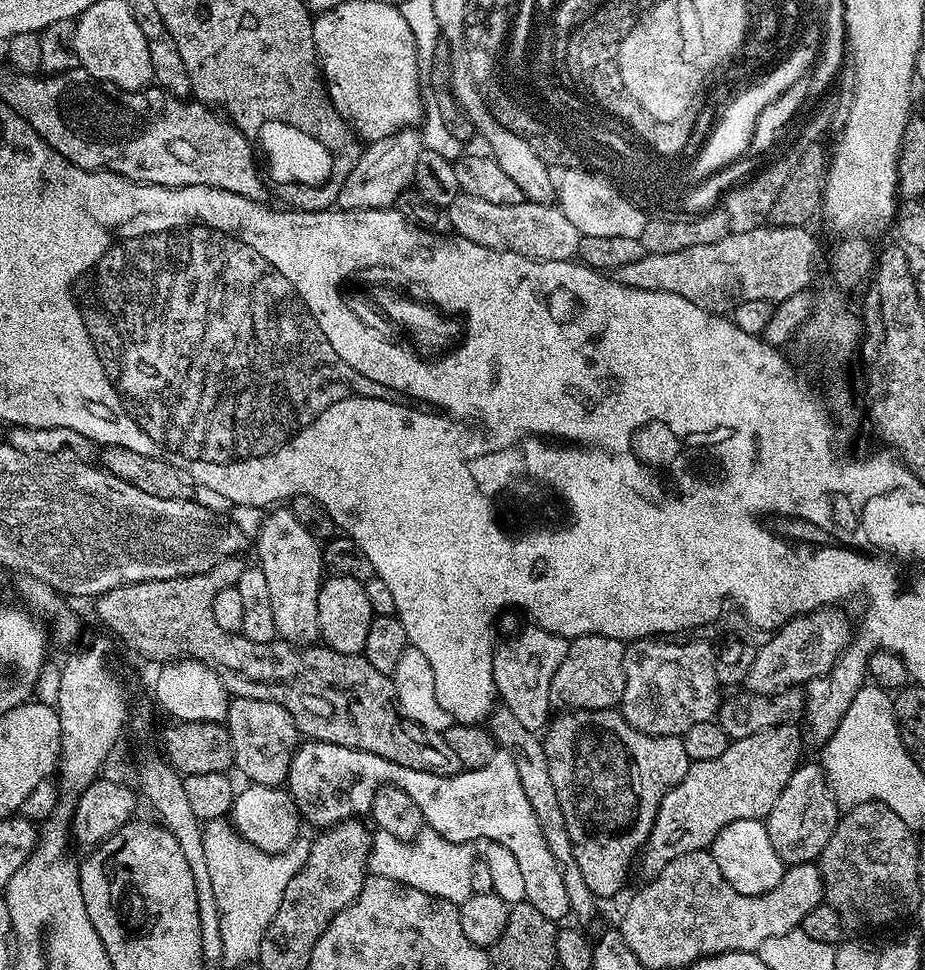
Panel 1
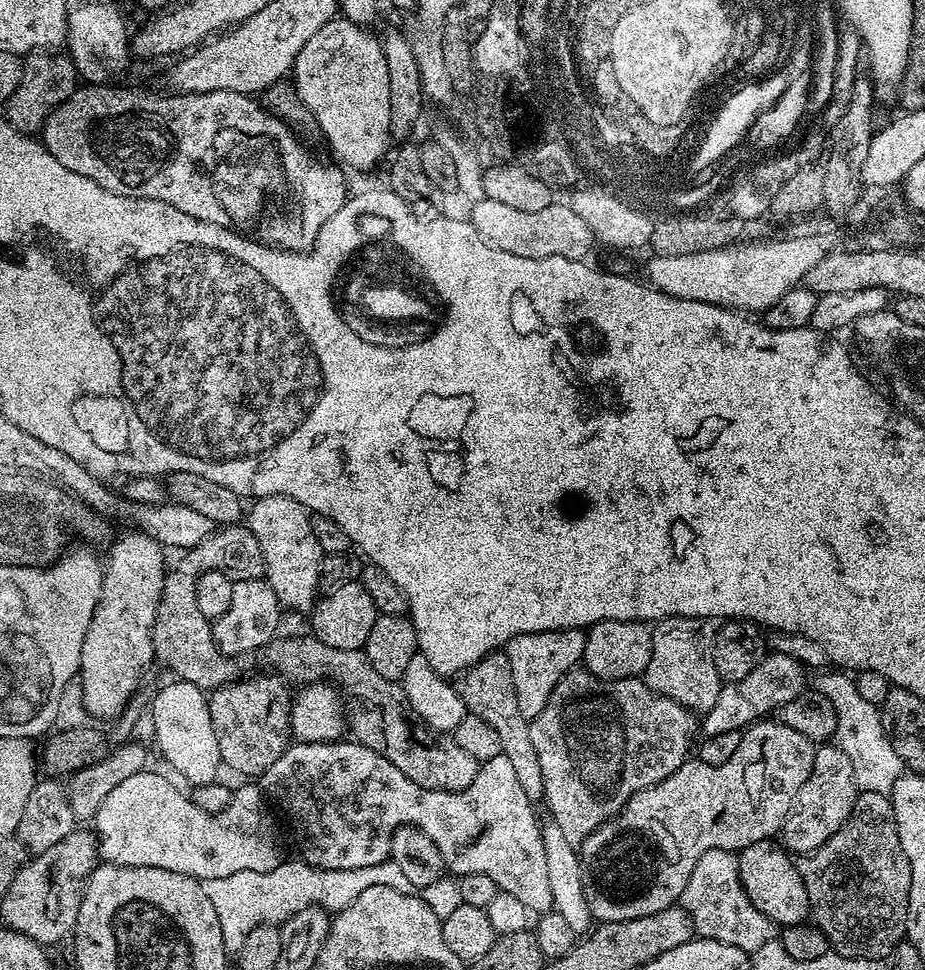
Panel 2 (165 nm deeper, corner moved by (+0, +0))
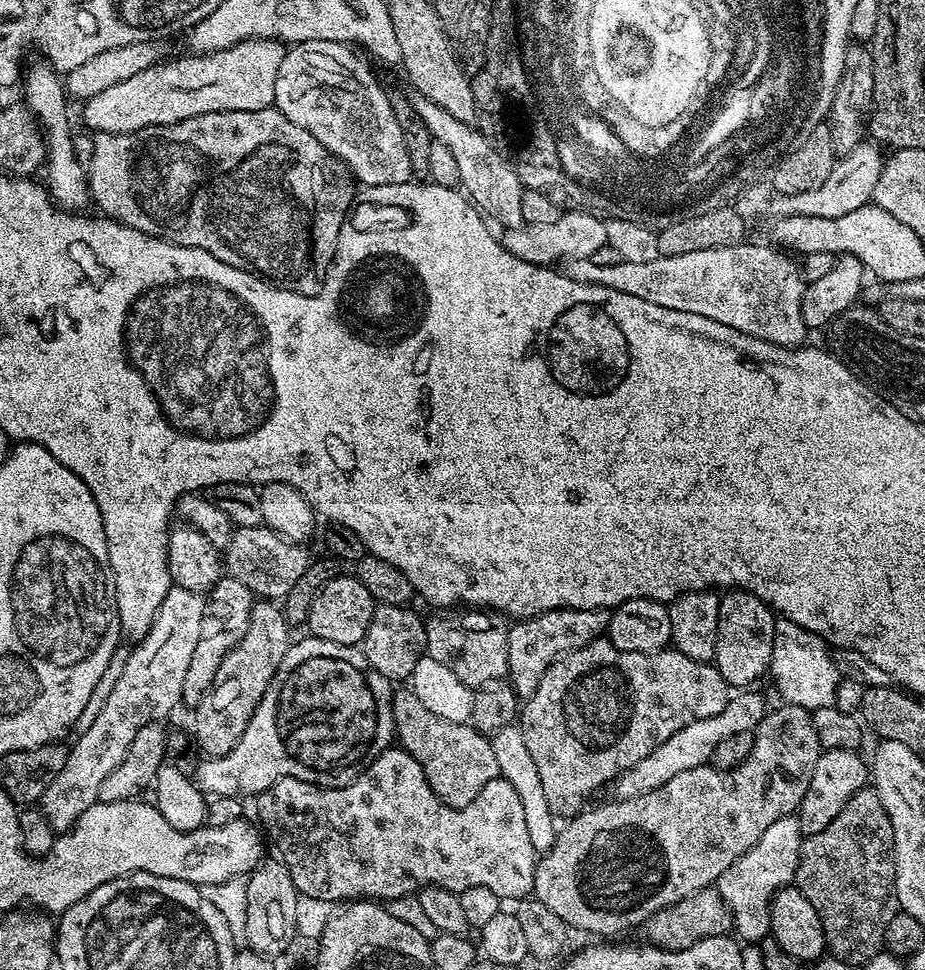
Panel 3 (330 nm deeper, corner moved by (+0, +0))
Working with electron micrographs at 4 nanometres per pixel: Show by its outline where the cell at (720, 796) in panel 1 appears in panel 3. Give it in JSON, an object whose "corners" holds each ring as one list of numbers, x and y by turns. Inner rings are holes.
{"corners":[[784,702,779,705,781,708,776,708,773,712,772,709,765,711,762,722,752,733,754,746,750,750,750,758,746,758,746,762,742,762,736,768,725,772,711,766,682,770,682,774,670,778,670,782,666,782,666,786,650,790,648,794,638,794,636,798,626,798,625,800,612,798,609,799,609,804,600,804,597,808,589,807,571,817,565,823,568,825,565,828,563,825,557,831,554,846,550,846,550,850,543,853,536,861,534,886,532,887,534,899,542,902,542,906,547,906,549,910,554,910,554,914,558,914,558,918,562,918,562,922,566,922,569,929,576,931,577,928,580,932,589,932,592,938,616,938,619,937,616,936,619,932,624,932,627,928,639,929,640,925,646,922,646,918,650,918,650,914,658,914,658,910,662,910,666,906,674,906,674,902,682,902,682,898,690,898,690,894,698,894,698,890,713,887,718,877,726,870,730,870,734,861,742,854,749,852,754,846,754,842,758,842,758,838,762,838,762,834,766,834,766,829,769,826,774,826,774,822,778,822,778,818,791,816,799,809,802,798,806,794,806,786,810,786,810,778,814,778,814,766,818,766,818,758,822,749,818,742,818,730,814,730,812,712,809,709,804,709,800,704,803,703]]}

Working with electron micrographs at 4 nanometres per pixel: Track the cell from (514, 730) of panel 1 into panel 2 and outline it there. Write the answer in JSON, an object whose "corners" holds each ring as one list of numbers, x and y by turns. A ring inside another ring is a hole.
{"corners":[[503,651,489,652,474,666,455,677,456,693,462,698,467,715,482,718,498,734,502,741,502,755,510,758,516,777,522,785,526,798,534,802,543,801,542,766,538,766,538,753,534,750,534,741,530,739,530,721,522,718,518,707,518,698,514,694,514,677,510,675,510,662]]}

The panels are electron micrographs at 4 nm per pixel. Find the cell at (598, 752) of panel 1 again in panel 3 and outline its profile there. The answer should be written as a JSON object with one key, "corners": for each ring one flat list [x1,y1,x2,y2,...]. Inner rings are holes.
{"corners":[[601,638,578,650,570,650,549,666,546,674,542,674,542,682,538,682,538,690,534,690,534,694,530,694,523,701,518,712,518,723,522,730,522,738,526,738,526,747,530,749,530,755,538,765,538,775,542,777,542,787,544,787,550,810,557,818,571,818,589,803,587,800,603,784,604,787,611,785,617,776,621,776,630,766,634,766,634,762,642,762,642,758,646,758,646,754,650,754,650,750,662,746,662,742,666,742,666,738,670,738,670,734,678,734,678,730,682,730,682,726,690,726,690,722,698,722,698,718,714,718,714,714,718,714,726,706,728,699,730,699,728,683,716,669,715,663,686,658,686,654,677,652,671,646,654,654,634,654,630,650,618,650,618,646,611,644,607,638]]}

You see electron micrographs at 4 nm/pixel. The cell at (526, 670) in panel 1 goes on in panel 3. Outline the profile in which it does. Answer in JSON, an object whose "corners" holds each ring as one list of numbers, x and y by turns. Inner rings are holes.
{"corners":[[555,608,537,616,517,619,509,627,506,638,506,662,508,663,506,680,516,691,517,697,527,698,530,694,534,694,534,690,538,690,538,682,542,682,542,674,546,674,549,666,560,656,601,639,608,631,611,617,611,611,606,608,594,610]]}

